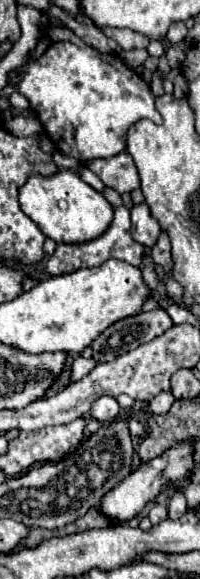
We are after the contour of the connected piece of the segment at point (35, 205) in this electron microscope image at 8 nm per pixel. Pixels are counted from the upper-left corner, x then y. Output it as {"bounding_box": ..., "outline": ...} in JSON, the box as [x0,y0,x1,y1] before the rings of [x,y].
{"bounding_box":[19,170,113,244],"outline":[[[59,170],[51,178],[31,176],[19,190],[19,204],[23,212],[41,228],[41,232],[53,238],[57,244],[81,244],[99,238],[113,220],[113,206],[105,196],[85,184],[77,172]]]}

